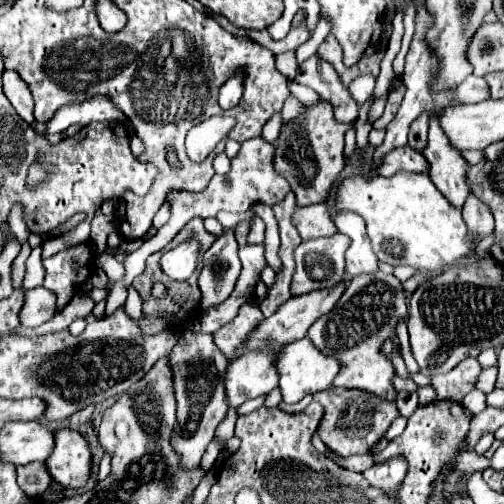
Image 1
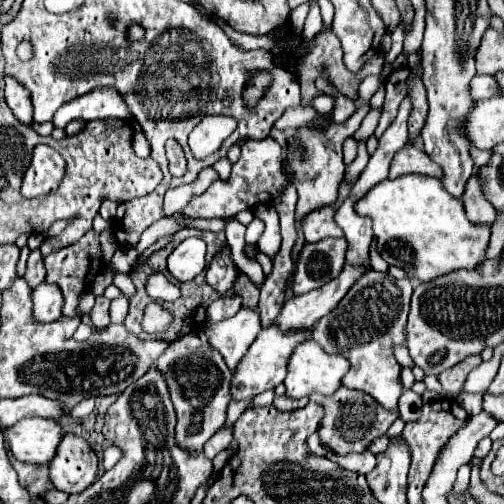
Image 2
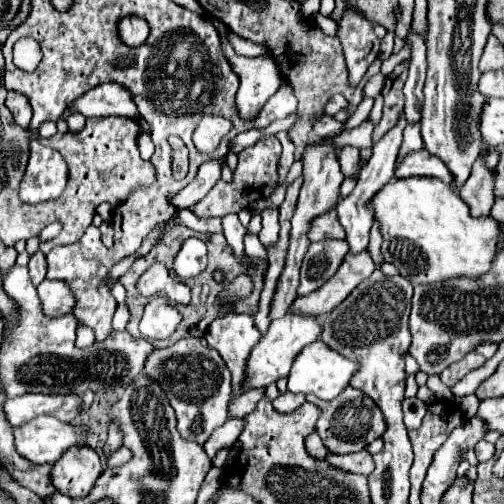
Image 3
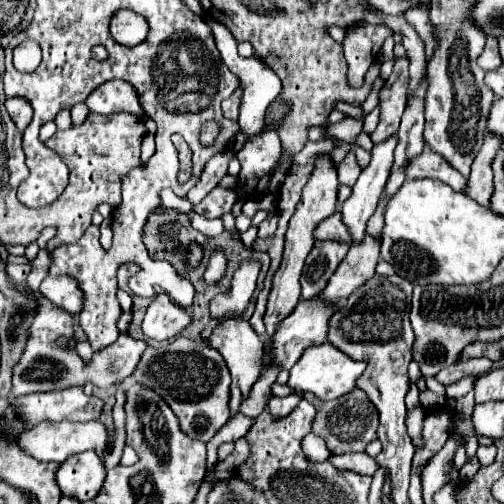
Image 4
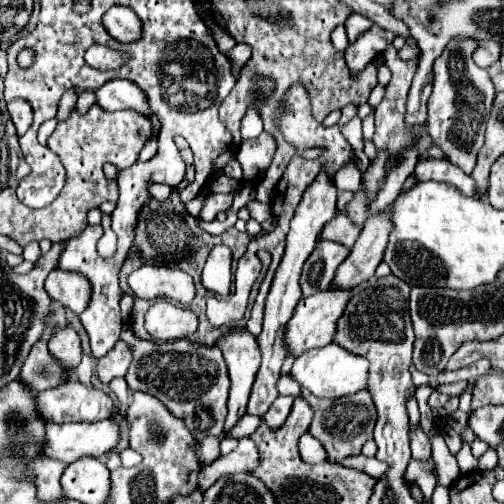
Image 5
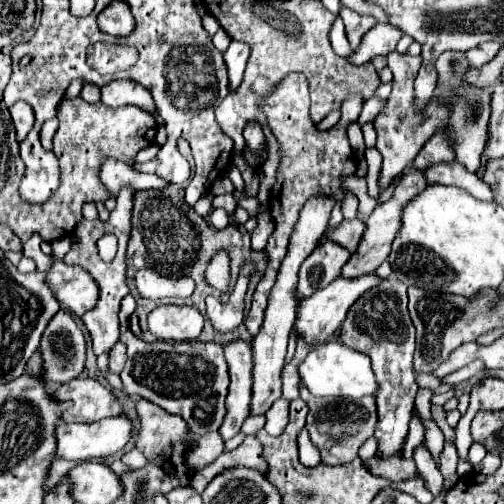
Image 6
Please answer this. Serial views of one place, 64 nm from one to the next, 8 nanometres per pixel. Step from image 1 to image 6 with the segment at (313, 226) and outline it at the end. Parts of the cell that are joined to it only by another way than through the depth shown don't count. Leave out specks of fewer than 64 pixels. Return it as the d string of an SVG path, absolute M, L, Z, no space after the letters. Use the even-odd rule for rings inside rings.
M356 218L356 220L344 220L334 232L328 234L328 240L338 242L340 246L344 246L350 254L354 254L358 250L358 244L362 240L362 234L366 230L366 224Z

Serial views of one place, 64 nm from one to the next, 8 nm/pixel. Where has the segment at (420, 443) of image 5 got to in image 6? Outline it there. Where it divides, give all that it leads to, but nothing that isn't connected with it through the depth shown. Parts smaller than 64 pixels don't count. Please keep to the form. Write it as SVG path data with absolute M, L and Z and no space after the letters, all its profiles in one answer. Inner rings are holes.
M418 446L418 448L416 448L416 452L414 452L414 462L416 462L416 468L418 468L420 476L424 478L426 486L428 486L426 490L428 490L434 498L438 498L438 496L444 492L444 478L442 478L440 470L438 470L438 466L436 466L436 462L434 462L434 458L432 458L432 454L428 452L426 446Z

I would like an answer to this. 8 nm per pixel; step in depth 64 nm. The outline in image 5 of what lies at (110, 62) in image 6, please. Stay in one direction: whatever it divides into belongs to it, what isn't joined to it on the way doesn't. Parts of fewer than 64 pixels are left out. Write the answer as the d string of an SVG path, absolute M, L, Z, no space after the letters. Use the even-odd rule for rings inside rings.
M94 44L86 50L86 62L98 70L118 70L130 60L130 54L124 54L120 50L112 50L102 44Z

